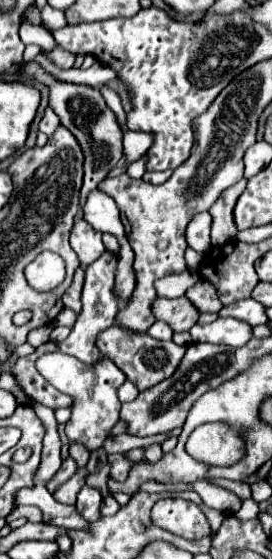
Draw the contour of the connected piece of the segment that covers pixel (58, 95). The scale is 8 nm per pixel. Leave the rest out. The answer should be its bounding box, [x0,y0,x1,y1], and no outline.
[25,63,123,205]

